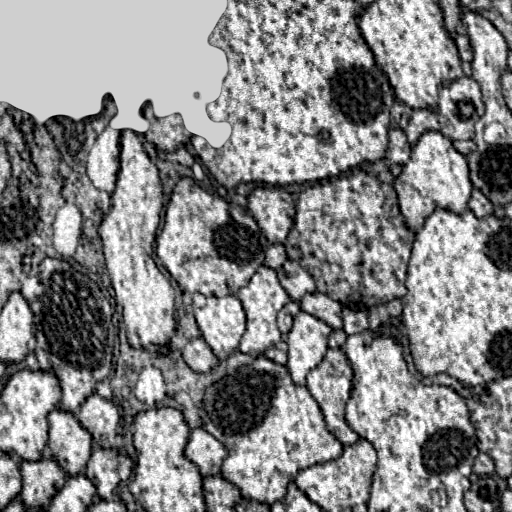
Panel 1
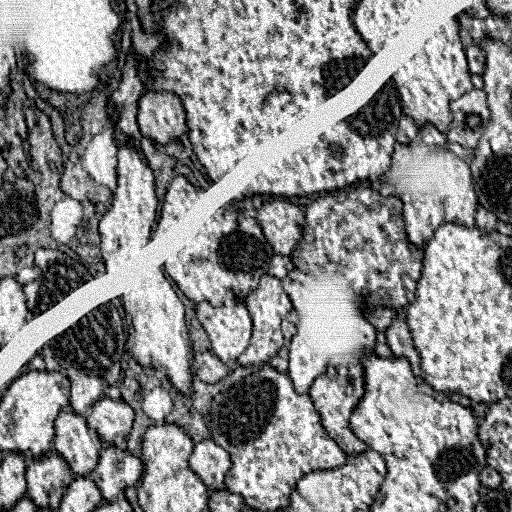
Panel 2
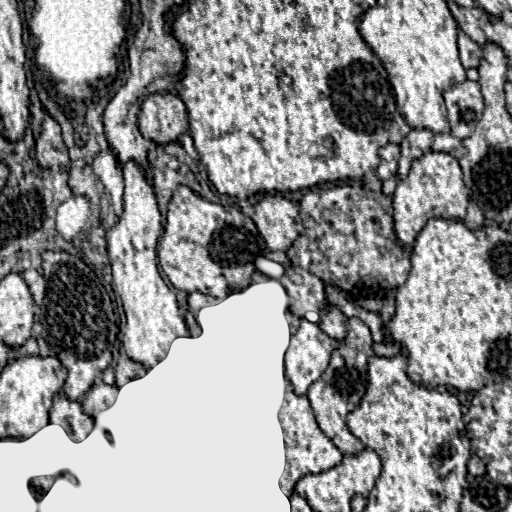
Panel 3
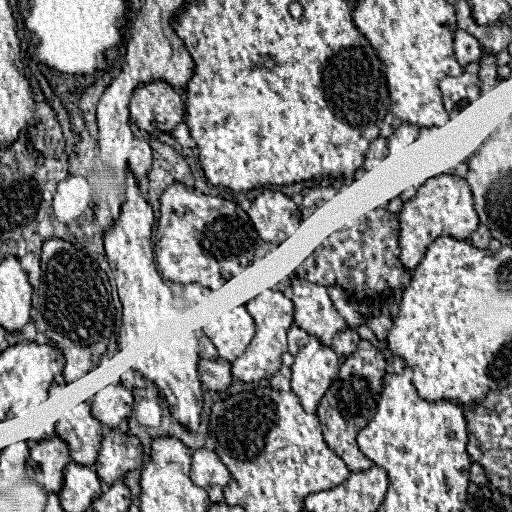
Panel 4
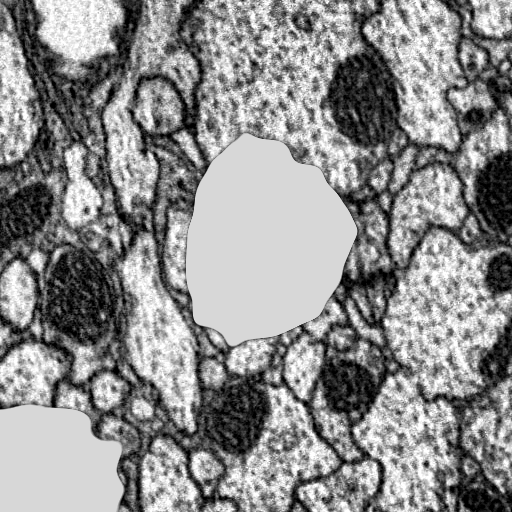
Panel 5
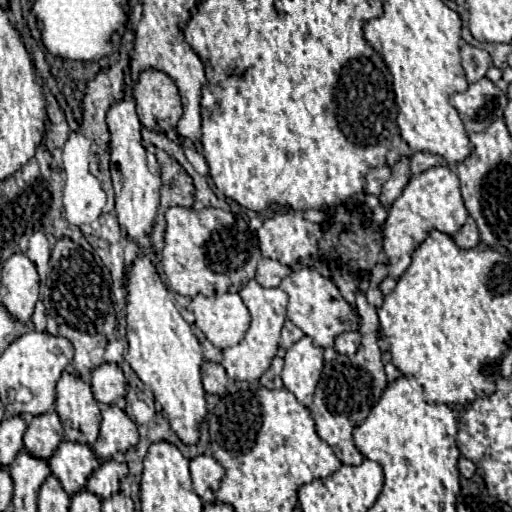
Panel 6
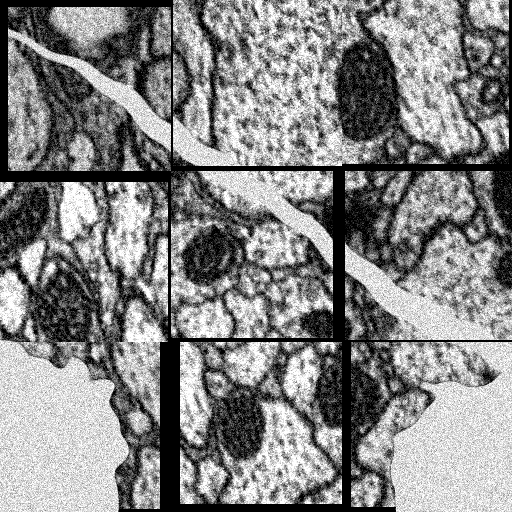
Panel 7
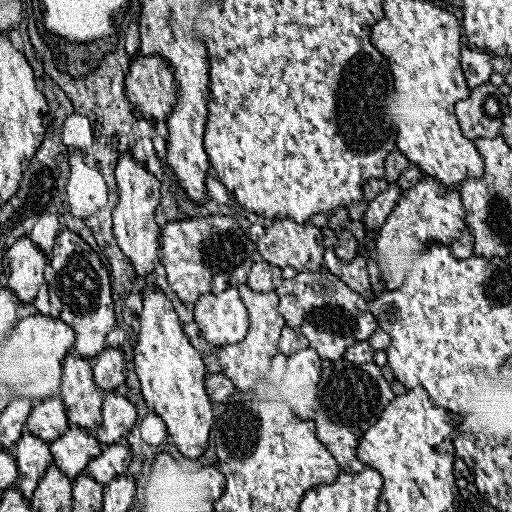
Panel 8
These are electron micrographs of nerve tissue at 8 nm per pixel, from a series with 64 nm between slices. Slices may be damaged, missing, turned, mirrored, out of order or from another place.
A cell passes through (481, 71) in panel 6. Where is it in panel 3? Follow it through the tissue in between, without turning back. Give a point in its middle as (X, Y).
(471, 55)

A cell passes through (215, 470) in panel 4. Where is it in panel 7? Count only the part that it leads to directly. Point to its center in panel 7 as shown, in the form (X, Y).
(212, 474)

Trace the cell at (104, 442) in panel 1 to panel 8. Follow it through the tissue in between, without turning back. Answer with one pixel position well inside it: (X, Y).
(110, 369)

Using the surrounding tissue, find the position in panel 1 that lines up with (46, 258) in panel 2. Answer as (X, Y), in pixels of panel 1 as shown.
(51, 263)

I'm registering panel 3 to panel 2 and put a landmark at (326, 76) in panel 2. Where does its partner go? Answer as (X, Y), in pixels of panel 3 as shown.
(331, 83)

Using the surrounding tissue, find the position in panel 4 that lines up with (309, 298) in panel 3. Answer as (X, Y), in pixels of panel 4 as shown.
(316, 309)

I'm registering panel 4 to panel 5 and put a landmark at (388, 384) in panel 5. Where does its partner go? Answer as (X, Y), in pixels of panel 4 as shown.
(394, 394)

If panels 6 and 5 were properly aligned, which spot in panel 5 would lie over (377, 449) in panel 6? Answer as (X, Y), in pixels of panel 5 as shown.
(377, 449)

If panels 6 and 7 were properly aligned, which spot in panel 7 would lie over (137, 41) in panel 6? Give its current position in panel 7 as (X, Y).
(151, 38)

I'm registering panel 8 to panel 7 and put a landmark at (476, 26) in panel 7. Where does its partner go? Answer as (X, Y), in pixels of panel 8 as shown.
(475, 41)

